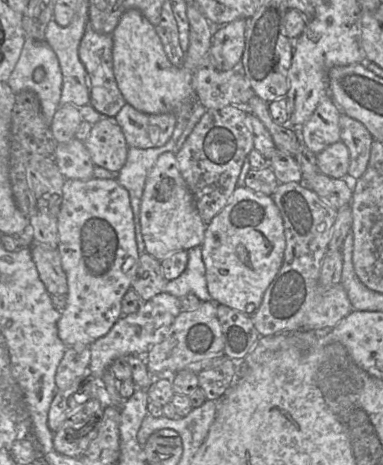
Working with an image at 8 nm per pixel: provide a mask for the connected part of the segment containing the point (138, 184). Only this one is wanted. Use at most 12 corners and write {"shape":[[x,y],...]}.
{"shape":[[177,117],[162,147],[129,148],[117,181],[130,195],[139,255],[145,253],[140,205],[160,155],[174,152],[189,117]]}

